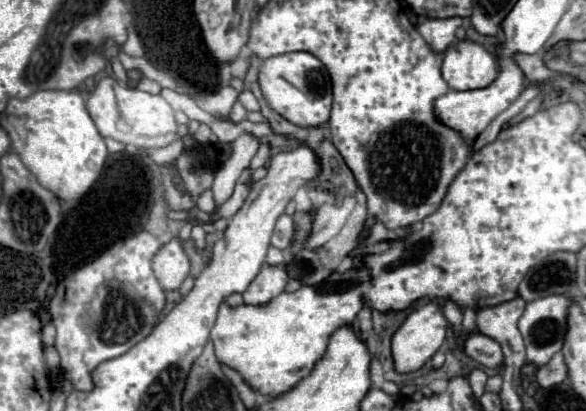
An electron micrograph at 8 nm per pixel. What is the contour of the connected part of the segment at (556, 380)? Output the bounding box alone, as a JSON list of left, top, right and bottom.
[535,353,567,389]

